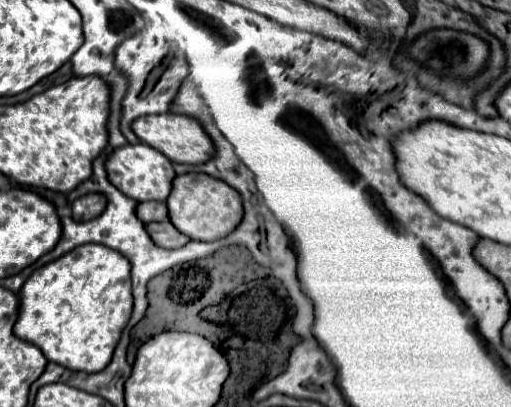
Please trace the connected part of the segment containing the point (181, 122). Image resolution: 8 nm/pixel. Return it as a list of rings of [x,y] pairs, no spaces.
[[[156,114],[156,116],[142,116],[138,120],[134,120],[132,124],[134,134],[150,144],[152,148],[160,150],[162,154],[166,154],[172,162],[180,162],[180,164],[200,164],[206,162],[210,156],[214,156],[214,144],[210,140],[210,136],[204,132],[204,128],[188,116],[182,114]]]

